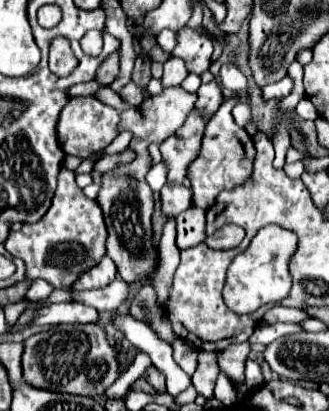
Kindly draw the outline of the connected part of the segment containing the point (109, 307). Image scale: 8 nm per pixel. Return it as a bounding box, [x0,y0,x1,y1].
[72,278,128,312]

